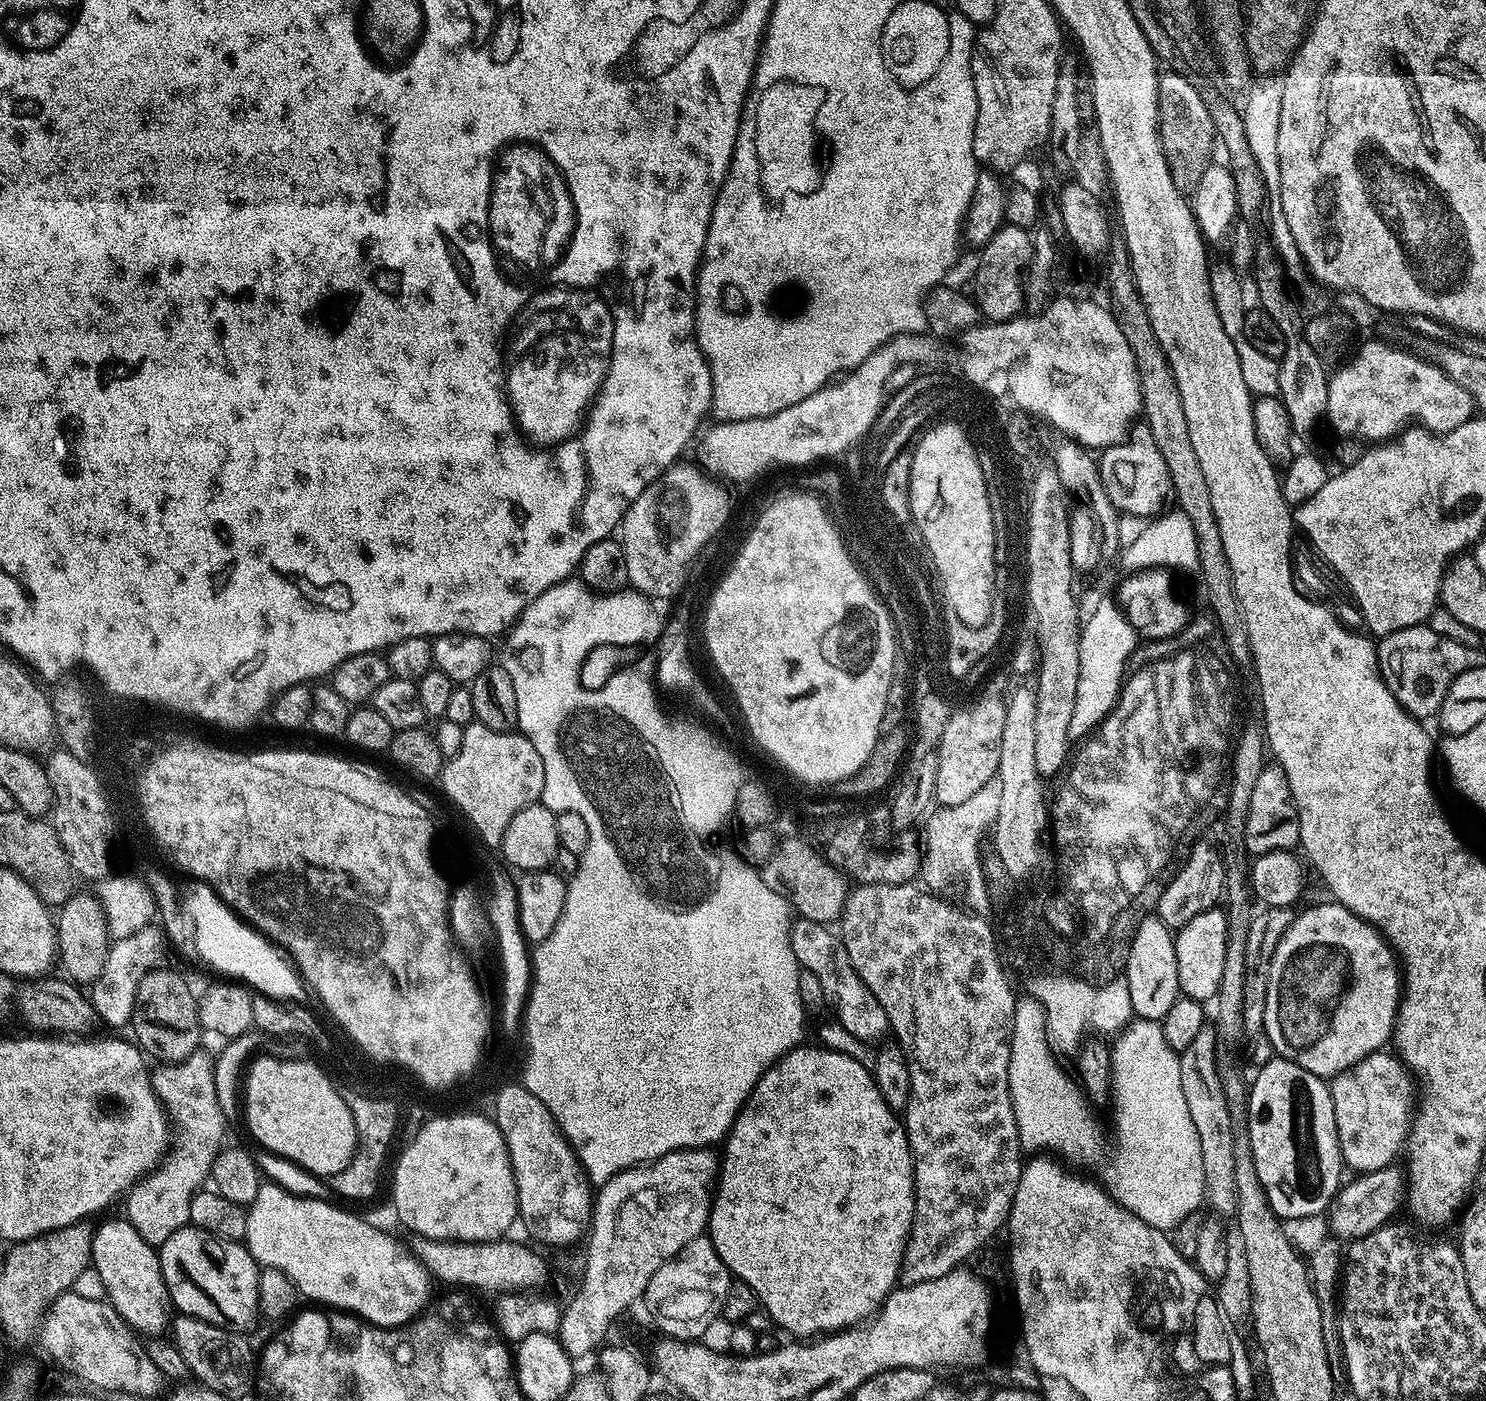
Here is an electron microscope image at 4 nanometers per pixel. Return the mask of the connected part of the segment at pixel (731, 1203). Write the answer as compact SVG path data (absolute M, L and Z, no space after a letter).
M797 1046L797 1047L795 1047L795 1048L793 1048L793 1049L792 1049L792 1051L790 1051L790 1052L787 1052L787 1054L786 1054L786 1055L785 1055L785 1056L784 1056L784 1057L782 1057L782 1059L780 1059L780 1060L779 1060L779 1061L778 1061L778 1062L777 1062L777 1063L776 1063L776 1064L773 1064L773 1065L772 1065L772 1067L771 1067L771 1068L768 1068L768 1069L767 1069L767 1070L766 1070L766 1074L762 1074L762 1078L761 1078L761 1079L760 1079L760 1080L759 1080L759 1081L758 1081L758 1083L757 1083L757 1084L756 1084L756 1085L755 1085L755 1086L754 1086L754 1090L753 1090L753 1091L752 1091L752 1092L751 1092L751 1094L749 1094L749 1096L748 1096L748 1100L747 1100L747 1102L745 1102L745 1103L744 1103L744 1109L742 1109L742 1110L741 1110L741 1112L740 1112L740 1113L738 1113L738 1114L737 1114L737 1116L736 1116L736 1121L735 1121L735 1122L733 1122L733 1123L732 1123L732 1128L731 1128L731 1130L729 1130L729 1131L728 1131L728 1135L727 1135L727 1137L726 1137L726 1139L725 1139L725 1140L724 1140L724 1141L723 1141L723 1144L722 1144L722 1149L723 1149L723 1148L724 1148L724 1156L723 1156L723 1152L722 1152L722 1159L721 1159L721 1160L720 1160L720 1161L719 1161L719 1164L718 1164L718 1179L717 1179L717 1182L716 1182L716 1186L715 1186L715 1189L714 1189L714 1195L713 1195L713 1197L712 1197L712 1209L711 1209L711 1210L710 1210L710 1214L709 1214L709 1215L708 1215L708 1226L707 1226L707 1229L706 1229L706 1235L707 1235L707 1237L708 1237L708 1239L709 1239L709 1240L711 1240L711 1241L712 1241L712 1245L713 1245L713 1246L714 1246L714 1250L718 1250L718 1258L722 1258L722 1262L723 1262L723 1263L724 1263L724 1265L726 1265L726 1267L728 1267L728 1270L729 1270L729 1272L731 1272L731 1273L732 1273L732 1275L733 1275L733 1277L735 1277L735 1279L738 1279L738 1280L741 1280L741 1281L742 1281L742 1282L746 1282L746 1283L747 1283L747 1284L749 1284L749 1285L750 1285L750 1286L751 1286L751 1287L752 1287L752 1289L753 1289L753 1290L754 1290L754 1294L755 1294L755 1295L756 1295L756 1298L757 1298L757 1301L758 1301L758 1304L759 1304L759 1307L760 1307L760 1308L761 1308L761 1309L763 1309L763 1308L765 1308L765 1310L766 1310L766 1311L768 1311L768 1312L769 1312L769 1314L770 1314L770 1315L772 1315L772 1320L773 1320L773 1322L774 1322L774 1323L776 1323L776 1324L781 1324L781 1326L782 1326L782 1327L784 1327L784 1328L785 1328L785 1330L786 1330L786 1331L788 1331L788 1332L793 1332L793 1334L794 1334L794 1335L796 1335L796 1336L793 1336L793 1337L796 1337L796 1338L816 1338L816 1337L819 1337L819 1336L820 1336L820 1335L821 1335L821 1334L835 1334L835 1333L838 1333L838 1332L842 1332L842 1331L844 1331L844 1329L845 1329L845 1328L850 1328L850 1327L853 1327L853 1326L860 1326L860 1325L863 1325L863 1324L864 1324L864 1323L865 1323L865 1321L867 1321L867 1320L868 1320L868 1319L869 1319L869 1318L871 1318L871 1317L873 1317L873 1316L875 1316L875 1315L876 1315L876 1313L877 1313L877 1312L879 1312L879 1311L880 1311L880 1308L881 1308L881 1306L883 1306L883 1304L884 1304L884 1300L885 1300L885 1298L886 1298L886 1297L887 1297L887 1296L889 1296L889 1294L890 1294L890 1293L892 1293L892 1289L893 1289L893 1288L895 1288L895 1287L897 1287L897 1284L898 1284L898 1277L899 1277L899 1275L900 1275L900 1263L902 1263L902 1261L904 1261L904 1247L905 1247L905 1246L906 1246L906 1242L907 1242L907 1241L908 1241L908 1235L909 1235L909 1234L910 1234L910 1230L911 1230L911 1229L912 1229L912 1219L913 1219L913 1218L914 1218L914 1210L915 1210L915 1209L916 1209L916 1179L915 1179L915 1178L914 1178L914 1174L913 1174L913 1173L912 1173L912 1151L911 1151L911 1150L910 1150L910 1146L909 1146L909 1145L908 1145L908 1134L907 1134L907 1132L905 1132L905 1130L904 1130L904 1125L903 1125L903 1123L902 1123L902 1120L901 1120L901 1117L900 1117L900 1116L899 1116L899 1115L897 1115L897 1113L896 1113L896 1112L895 1112L895 1111L894 1111L894 1110L893 1110L893 1109L892 1109L892 1108L891 1108L891 1106L890 1106L890 1105L888 1105L888 1103L886 1103L886 1101L884 1101L884 1099L883 1099L883 1098L882 1098L882 1094L881 1094L881 1093L880 1093L880 1091L879 1091L879 1090L878 1090L878 1086L877 1086L877 1085L876 1085L876 1079L875 1079L875 1078L874 1078L874 1077L873 1077L873 1076L872 1076L872 1073L871 1073L871 1071L869 1071L869 1069L866 1069L866 1068L864 1068L864 1066L863 1066L863 1064L862 1064L862 1063L860 1063L860 1062L858 1062L858 1061L856 1061L856 1060L855 1060L855 1059L854 1059L854 1058L852 1058L852 1057L848 1057L848 1056L847 1056L847 1055L846 1055L846 1054L844 1054L844 1053L838 1053L838 1052L834 1052L834 1051L829 1051L829 1050L825 1050L825 1049L824 1049L824 1048L823 1048L823 1047L820 1047L820 1046L817 1046L817 1047L818 1047L818 1048L804 1048L804 1047L805 1047L805 1046Z

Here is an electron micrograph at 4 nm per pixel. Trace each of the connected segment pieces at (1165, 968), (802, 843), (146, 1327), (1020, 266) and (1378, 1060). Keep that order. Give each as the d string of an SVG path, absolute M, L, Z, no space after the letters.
M1144 914L1139 918L1141 918L1140 925L1137 926L1136 933L1130 936L1128 963L1123 969L1128 979L1126 993L1132 1003L1132 1011L1139 1019L1160 1022L1163 1021L1166 1010L1170 1010L1170 1006L1174 1006L1174 1002L1180 999L1182 995L1180 983L1178 982L1176 941L1174 939L1173 929L1168 928L1167 925L1160 920L1158 915Z
M781 839L770 858L763 864L762 875L766 886L770 886L770 890L775 892L783 892L788 903L803 919L826 925L841 919L844 901L850 893L849 881L843 872L824 860L819 847L813 846L807 839Z
M127 1218L108 1220L101 1228L97 1227L92 1233L92 1262L91 1267L98 1270L102 1278L104 1294L112 1309L128 1323L131 1331L144 1338L160 1338L165 1335L170 1324L170 1301L168 1288L162 1278L160 1269L160 1254L153 1245L150 1245L138 1234Z
M1005 226L999 228L979 253L974 299L979 315L988 322L1014 320L1024 312L1024 283L1032 260L1033 237L1029 229Z
M1388 1050L1371 1052L1354 1066L1342 1070L1331 1077L1332 1101L1334 1102L1334 1122L1338 1126L1338 1146L1340 1158L1345 1165L1353 1168L1353 1173L1363 1174L1382 1170L1393 1163L1396 1155L1401 1155L1408 1137L1410 1121L1414 1115L1414 1080L1400 1057Z

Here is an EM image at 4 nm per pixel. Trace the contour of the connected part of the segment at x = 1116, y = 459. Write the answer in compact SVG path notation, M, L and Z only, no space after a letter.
M1147 427L1138 428L1135 429L1136 437L1134 432L1124 443L1103 449L1098 467L1100 479L1108 490L1108 497L1121 513L1129 512L1132 516L1140 516L1145 512L1148 518L1152 518L1165 507L1164 499L1169 499L1172 483L1166 470L1166 462L1162 462L1162 454L1158 454L1158 446L1154 446L1154 438Z

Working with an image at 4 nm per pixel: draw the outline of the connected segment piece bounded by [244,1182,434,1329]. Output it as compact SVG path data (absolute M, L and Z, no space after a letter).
M268 1182L261 1183L258 1198L254 1198L247 1213L244 1240L248 1253L255 1258L257 1265L277 1268L286 1273L296 1283L296 1291L301 1297L309 1296L320 1303L317 1305L347 1310L370 1324L390 1329L395 1329L396 1324L407 1325L429 1307L434 1276L427 1265L409 1249L408 1253L390 1233L367 1224L362 1217L343 1212L324 1200L307 1200L304 1196L295 1196Z

